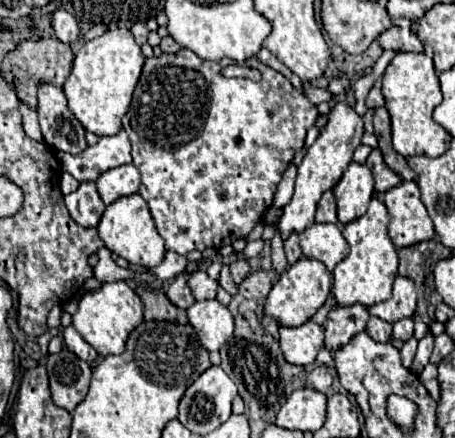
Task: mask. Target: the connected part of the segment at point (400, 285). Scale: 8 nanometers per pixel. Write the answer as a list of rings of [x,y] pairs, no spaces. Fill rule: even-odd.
[[[399,275],[395,279],[395,283],[393,283],[391,299],[369,307],[369,313],[375,315],[375,317],[379,315],[383,321],[395,323],[395,321],[399,321],[403,317],[413,317],[415,307],[417,307],[415,285],[413,285],[413,281],[409,277],[401,277]]]

